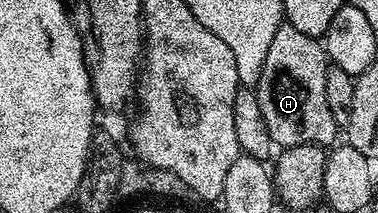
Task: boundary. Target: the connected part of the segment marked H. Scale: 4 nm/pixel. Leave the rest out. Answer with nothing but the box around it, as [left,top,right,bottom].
[256,24,340,147]

